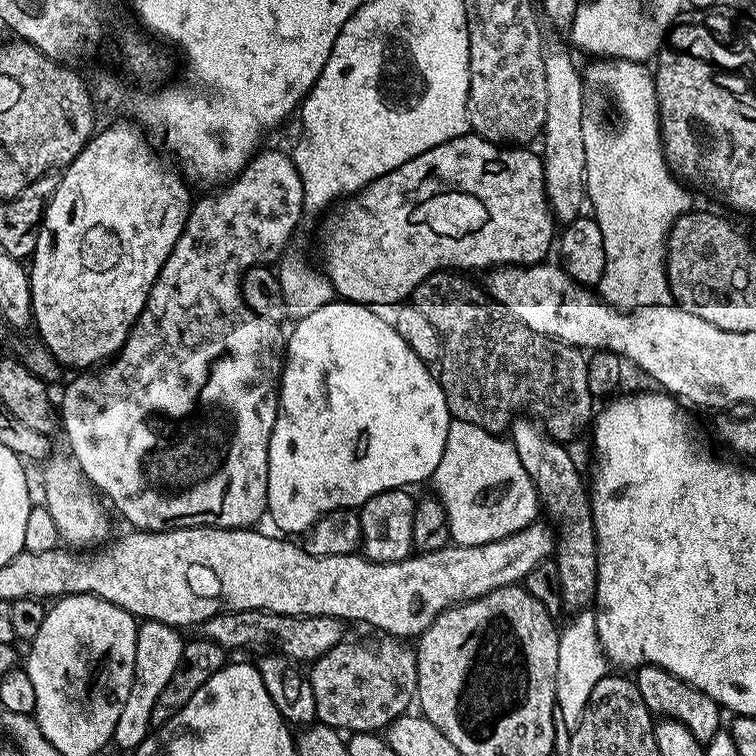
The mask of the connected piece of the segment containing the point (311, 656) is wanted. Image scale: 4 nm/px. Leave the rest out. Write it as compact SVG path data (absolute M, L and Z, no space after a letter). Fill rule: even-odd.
M236 611L223 612L211 619L205 620L200 630L205 639L210 639L226 650L248 646L268 646L270 650L277 650L281 655L293 661L311 662L322 654L341 643L345 639L345 621L334 616L292 616L278 615L276 612L262 611Z

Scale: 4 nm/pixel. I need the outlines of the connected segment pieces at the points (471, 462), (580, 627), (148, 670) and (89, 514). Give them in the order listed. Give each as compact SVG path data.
M452 420L449 423L446 446L430 487L436 491L433 492L435 499L444 507L453 545L478 546L505 540L538 516L536 487L522 467L511 439L482 430L470 422Z
M583 609L575 613L572 622L561 629L558 646L558 667L555 674L555 696L561 723L568 728L576 726L588 704L594 686L607 675L608 663L597 638L596 612Z
M157 620L143 621L136 630L134 646L134 678L130 686L130 695L126 698L126 706L122 706L122 715L118 717L118 726L114 726L112 744L115 747L134 750L153 731L152 715L154 702L158 702L158 694L166 682L178 670L178 662L182 662L182 650L186 643L185 637L177 629Z
M64 455L65 457L54 456L43 465L45 468L42 506L46 510L50 510L50 518L54 518L54 526L57 527L61 541L76 550L84 550L89 546L96 546L107 541L109 539L108 516L104 513L105 505L102 503L101 497L85 480L84 474L76 465L75 460L67 455Z

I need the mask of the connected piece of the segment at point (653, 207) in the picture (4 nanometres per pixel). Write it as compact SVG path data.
M596 58L591 61L592 64L587 69L583 69L582 75L586 81L587 87L601 88L604 92L612 95L612 100L616 103L616 108L620 111L620 121L617 122L616 128L608 125L608 120L600 112L585 111L582 118L582 143L586 145L586 182L584 190L586 193L587 203L592 204L591 211L602 230L602 242L606 246L606 262L604 263L604 273L598 285L598 295L606 304L621 310L635 310L645 306L664 306L669 303L670 293L668 291L668 275L664 269L664 258L666 255L666 245L668 242L668 231L674 226L674 222L685 212L689 211L688 192L683 183L674 175L671 168L668 167L668 159L664 157L664 143L660 137L660 111L658 110L658 98L656 97L656 82L654 72L647 63L639 64L629 60L609 60L607 58Z

